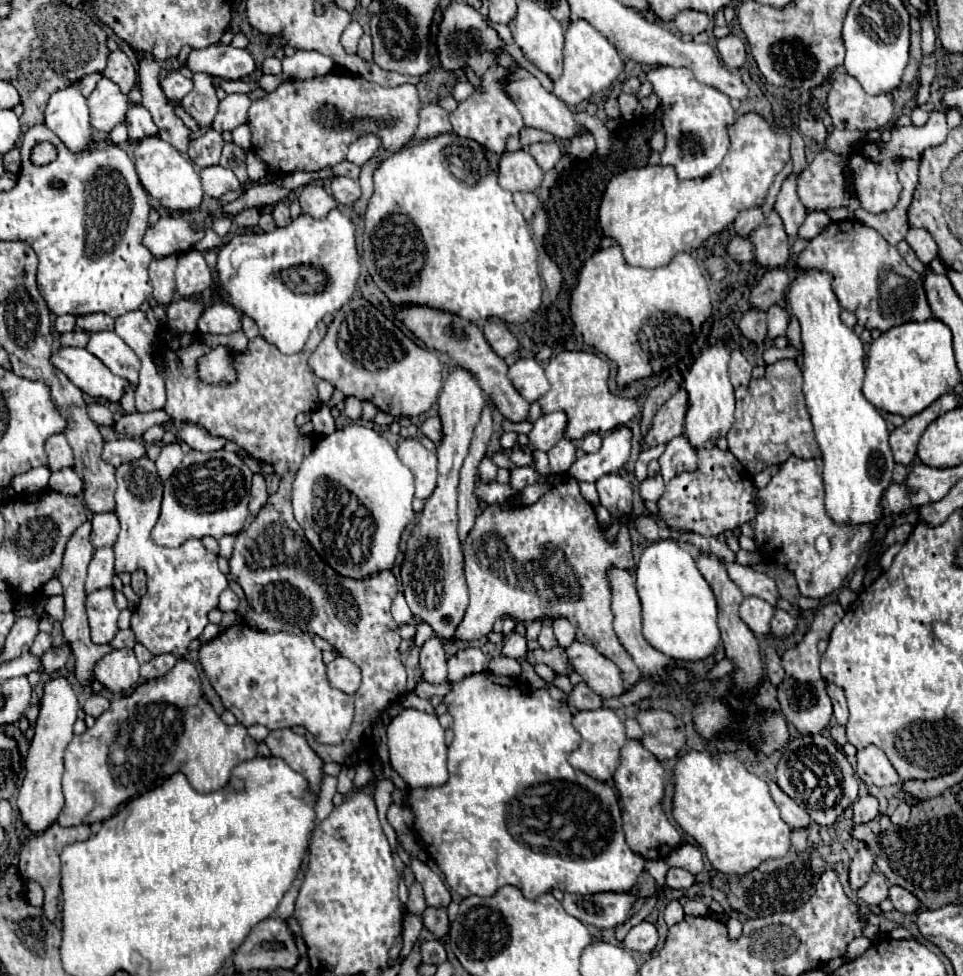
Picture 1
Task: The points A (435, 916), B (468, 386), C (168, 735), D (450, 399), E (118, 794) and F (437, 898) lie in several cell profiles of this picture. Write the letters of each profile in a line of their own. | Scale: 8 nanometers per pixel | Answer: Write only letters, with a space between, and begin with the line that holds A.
A
B D
C E
F

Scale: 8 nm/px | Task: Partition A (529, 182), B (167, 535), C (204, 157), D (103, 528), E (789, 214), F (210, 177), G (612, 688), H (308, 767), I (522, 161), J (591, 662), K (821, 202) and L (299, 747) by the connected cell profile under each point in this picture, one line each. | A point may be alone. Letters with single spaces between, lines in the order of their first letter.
A I
B
C
D
E
F
G J
H L
K

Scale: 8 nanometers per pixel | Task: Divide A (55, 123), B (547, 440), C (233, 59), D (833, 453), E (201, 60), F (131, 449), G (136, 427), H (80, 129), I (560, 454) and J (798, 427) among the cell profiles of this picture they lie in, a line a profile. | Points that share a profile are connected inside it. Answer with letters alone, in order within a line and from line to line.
A H
B
C E
D
F
G
I
J

